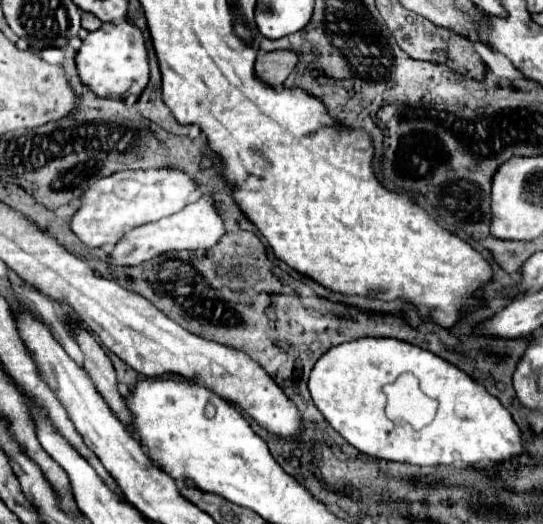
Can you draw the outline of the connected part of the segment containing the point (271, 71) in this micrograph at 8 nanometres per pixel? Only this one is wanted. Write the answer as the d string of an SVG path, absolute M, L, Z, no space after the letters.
M293 50L259 52L255 62L255 72L263 82L267 82L273 88L279 88L293 72L297 62L299 62L299 56Z

